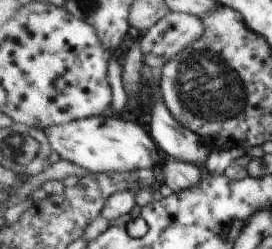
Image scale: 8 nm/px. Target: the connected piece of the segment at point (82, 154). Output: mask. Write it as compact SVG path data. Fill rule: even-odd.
M111 113L55 125L48 127L45 131L48 133L48 139L54 151L63 159L73 161L74 164L91 172L134 173L140 169L153 170L162 166L158 143L153 135L148 133L142 125L134 121L126 121L116 115L113 116Z

